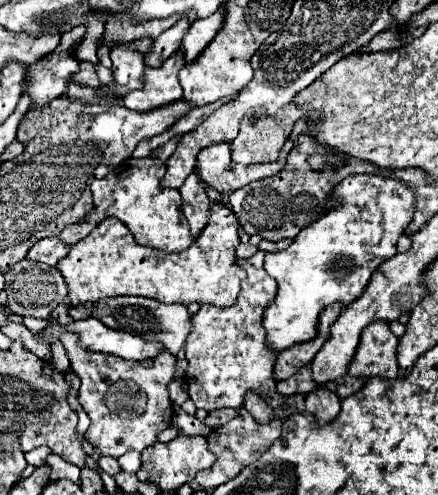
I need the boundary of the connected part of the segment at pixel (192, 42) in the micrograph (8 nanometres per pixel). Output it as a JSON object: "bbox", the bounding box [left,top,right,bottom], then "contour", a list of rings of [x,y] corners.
{"bbox":[182,10,224,62],"contour":[[[222,10],[214,12],[212,16],[208,16],[204,20],[194,20],[192,30],[188,30],[188,34],[184,34],[184,40],[182,40],[182,50],[184,50],[186,62],[192,62],[196,56],[200,56],[200,52],[206,48],[206,44],[212,40],[212,36],[220,30],[222,20],[224,20]]]}

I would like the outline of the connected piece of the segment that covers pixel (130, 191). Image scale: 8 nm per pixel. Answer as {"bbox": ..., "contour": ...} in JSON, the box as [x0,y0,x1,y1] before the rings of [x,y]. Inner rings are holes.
{"bbox":[60,156,192,252],"contour":[[[156,156],[128,158],[114,172],[92,182],[94,210],[88,212],[88,216],[84,216],[82,222],[64,228],[60,238],[68,246],[72,246],[78,240],[86,238],[98,222],[102,222],[108,216],[114,216],[128,226],[138,244],[154,246],[164,252],[180,252],[188,248],[188,244],[192,244],[192,234],[188,230],[188,220],[184,220],[182,214],[182,198],[176,188],[162,188],[160,182],[164,174],[166,166]]]}

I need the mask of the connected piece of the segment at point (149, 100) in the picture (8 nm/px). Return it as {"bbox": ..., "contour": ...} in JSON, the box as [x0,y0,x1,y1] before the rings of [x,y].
{"bbox":[124,50,184,112],"contour":[[[182,50],[168,58],[160,68],[148,68],[148,80],[144,80],[144,88],[132,90],[124,96],[124,106],[146,112],[158,108],[160,104],[170,104],[182,98],[182,88],[178,82],[178,72],[184,66]]]}

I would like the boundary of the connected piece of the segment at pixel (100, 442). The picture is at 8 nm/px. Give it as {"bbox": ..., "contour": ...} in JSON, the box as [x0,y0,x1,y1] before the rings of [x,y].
{"bbox":[62,336,176,458],"contour":[[[64,336],[62,340],[66,354],[70,358],[72,372],[80,378],[80,404],[90,416],[90,428],[86,432],[86,438],[90,444],[100,448],[100,454],[120,458],[128,450],[144,452],[152,444],[158,442],[158,434],[164,432],[172,424],[172,400],[168,394],[168,384],[174,378],[176,370],[176,356],[172,356],[168,350],[162,350],[154,360],[152,366],[144,366],[142,362],[132,360],[120,360],[116,356],[104,356],[100,352],[88,352],[76,344],[76,336]]]}

